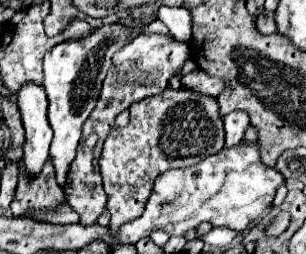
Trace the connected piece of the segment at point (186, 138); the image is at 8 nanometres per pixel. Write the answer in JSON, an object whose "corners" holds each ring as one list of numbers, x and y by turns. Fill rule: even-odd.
{"corners":[[166,88,164,92,134,102,130,106,130,124,126,128,114,128,102,148,100,156,100,172,104,178,104,190,108,194,108,212,112,214,110,232,116,234,122,224,134,220,144,212,144,204,150,198,154,178,170,168,186,168,204,160,204,156,212,156,224,148,224,126,222,116,218,112,218,100,188,88]]}

